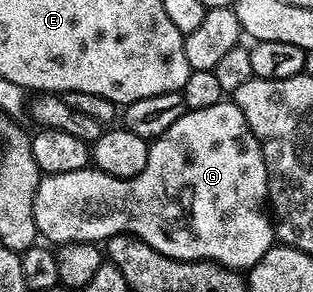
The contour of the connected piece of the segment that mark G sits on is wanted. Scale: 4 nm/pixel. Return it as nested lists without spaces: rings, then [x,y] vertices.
[[[221,101],[218,105],[210,105],[210,109],[194,109],[193,111],[185,110],[182,117],[178,117],[178,121],[174,121],[174,125],[170,125],[170,129],[166,129],[166,133],[162,133],[157,139],[151,140],[148,148],[148,156],[146,157],[146,169],[142,169],[142,173],[138,173],[138,177],[133,179],[119,179],[118,177],[110,177],[104,171],[98,171],[91,166],[86,166],[81,171],[74,173],[58,173],[57,175],[44,175],[41,178],[38,189],[34,193],[34,221],[36,222],[36,230],[41,236],[44,235],[49,244],[63,245],[65,243],[95,243],[97,245],[103,244],[110,237],[115,235],[130,234],[137,235],[142,241],[149,243],[154,249],[158,249],[158,253],[162,253],[166,257],[174,257],[175,259],[204,259],[207,263],[221,263],[224,267],[231,267],[233,269],[250,269],[265,253],[274,246],[274,223],[270,218],[269,212],[266,210],[268,203],[268,166],[264,160],[264,149],[260,145],[260,139],[254,137],[254,133],[250,129],[250,125],[246,121],[246,117],[242,117],[242,109],[238,109],[235,101]]]

